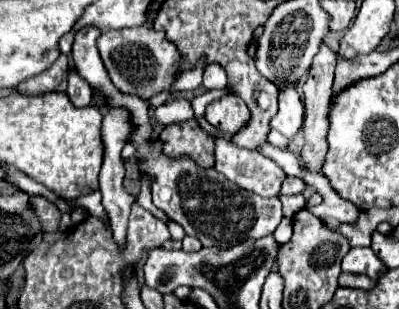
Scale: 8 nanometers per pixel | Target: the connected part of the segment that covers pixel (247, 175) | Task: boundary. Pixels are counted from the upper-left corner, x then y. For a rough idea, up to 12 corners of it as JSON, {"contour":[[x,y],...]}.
{"contour":[[216,141],[216,171],[260,197],[286,177],[272,159]]}

